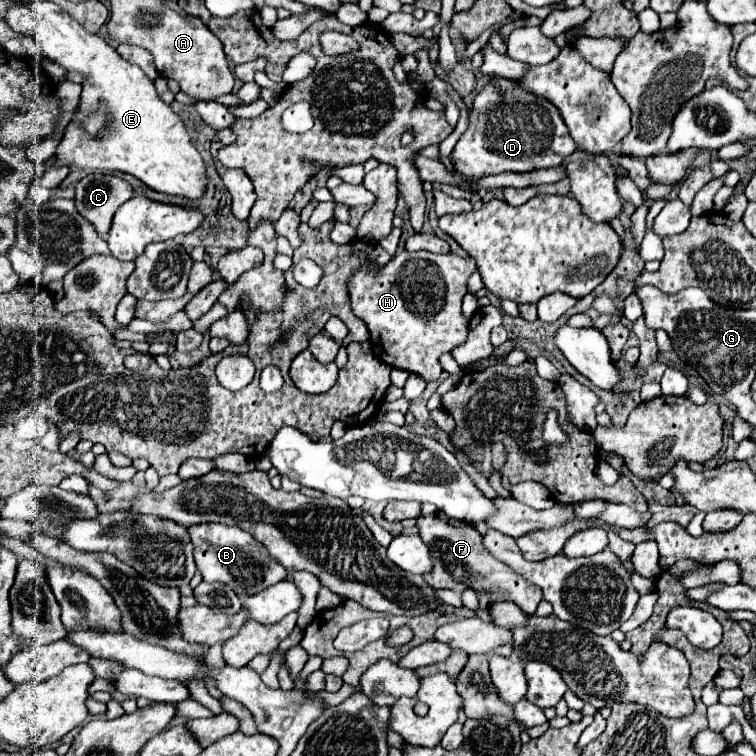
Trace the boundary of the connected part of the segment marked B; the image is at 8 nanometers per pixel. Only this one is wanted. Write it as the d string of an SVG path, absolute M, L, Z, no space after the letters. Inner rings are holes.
M196 524L188 528L188 536L194 546L194 560L196 560L196 568L202 574L202 578L206 582L228 584L230 588L234 588L234 592L238 592L240 598L258 594L264 588L288 576L288 570L282 568L278 562L274 562L274 558L268 556L262 544L238 526Z

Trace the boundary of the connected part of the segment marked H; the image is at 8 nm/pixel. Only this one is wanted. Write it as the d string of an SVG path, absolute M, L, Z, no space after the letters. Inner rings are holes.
M426 250L398 252L380 272L364 266L348 280L352 310L370 330L374 356L422 376L426 382L442 374L440 356L452 352L468 336L468 318L462 314L466 282L476 272L472 256L434 254Z

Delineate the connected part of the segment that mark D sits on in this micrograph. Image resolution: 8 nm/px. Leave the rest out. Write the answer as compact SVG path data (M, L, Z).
M490 80L488 86L474 98L474 106L470 110L470 126L458 140L452 150L452 162L458 172L466 178L480 178L484 174L500 174L500 172L530 172L540 168L556 168L556 166L540 166L540 164L562 164L566 156L576 150L574 140L568 134L568 128L560 116L560 112L544 98L538 98L530 92L520 90L510 80Z

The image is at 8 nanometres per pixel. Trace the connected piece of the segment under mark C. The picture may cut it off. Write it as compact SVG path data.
M92 172L76 182L76 210L106 238L116 210L130 200L132 186L116 174Z

